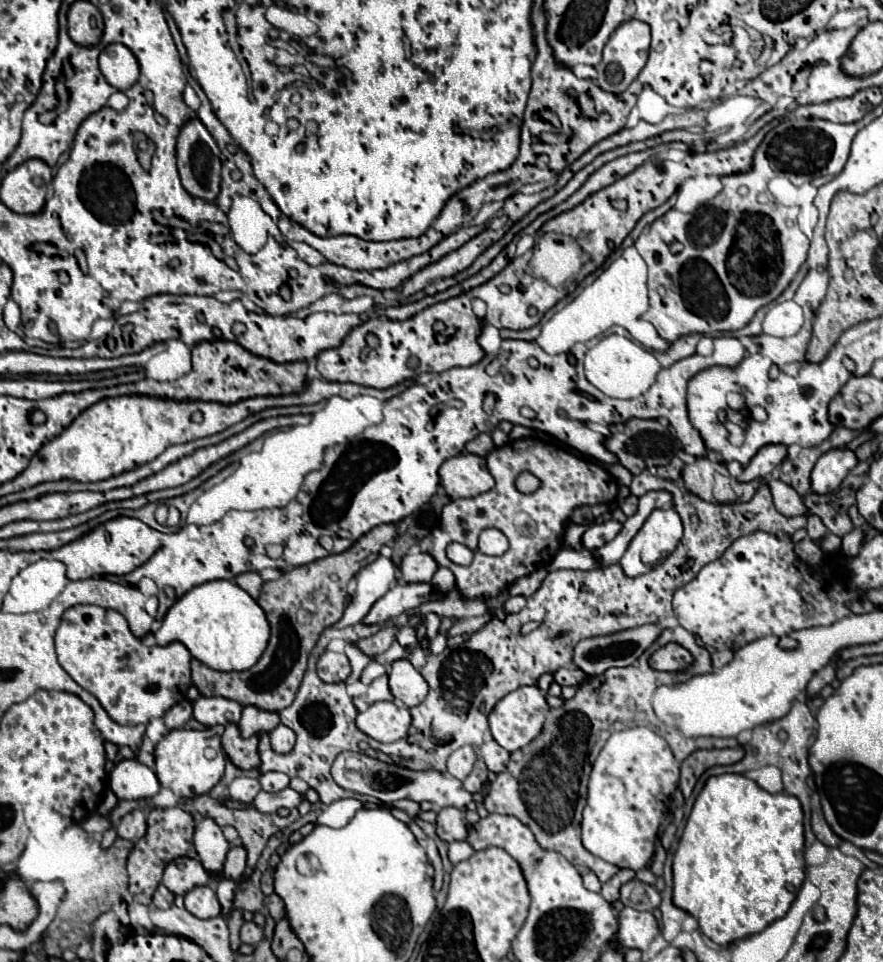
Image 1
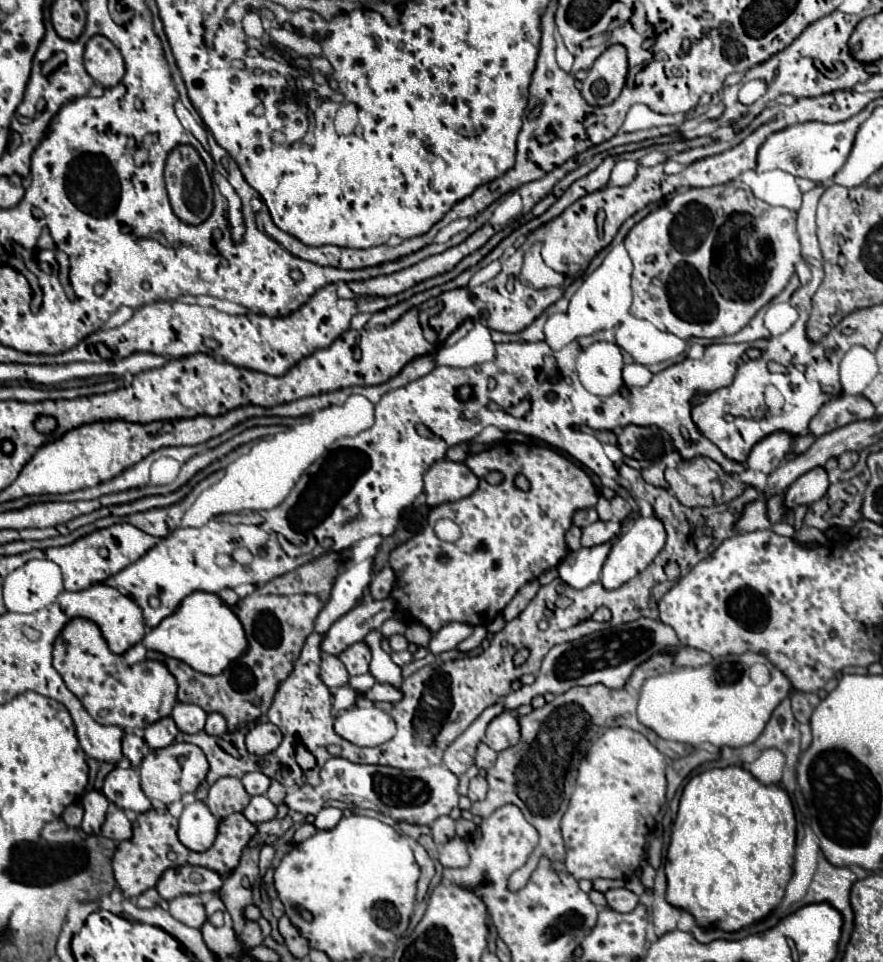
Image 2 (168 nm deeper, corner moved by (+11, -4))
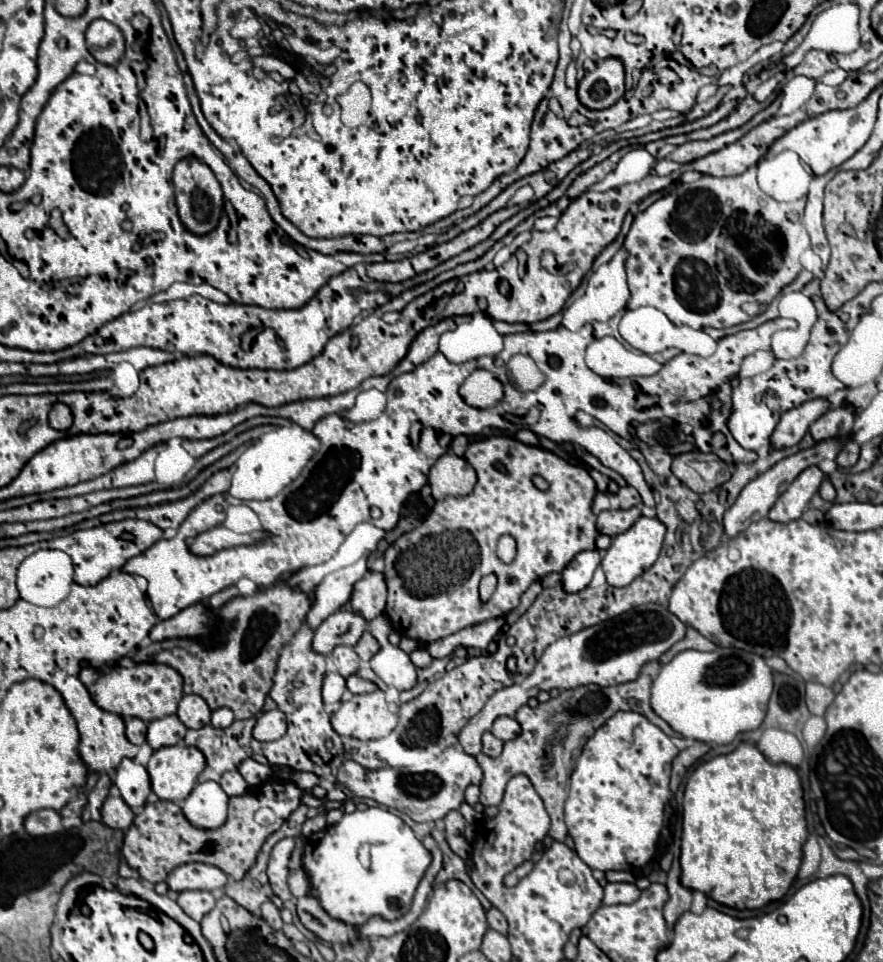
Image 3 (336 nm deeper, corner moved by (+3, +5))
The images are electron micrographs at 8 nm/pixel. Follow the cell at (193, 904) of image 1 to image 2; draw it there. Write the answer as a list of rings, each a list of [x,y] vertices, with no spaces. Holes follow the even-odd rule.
[[[180,895],[170,901],[170,915],[184,925],[202,927],[206,921],[206,911],[200,895]]]

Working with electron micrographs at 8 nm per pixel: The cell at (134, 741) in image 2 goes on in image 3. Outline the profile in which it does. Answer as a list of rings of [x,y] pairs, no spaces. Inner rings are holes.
[[[128,718],[126,720],[126,738],[132,744],[144,744],[146,742],[146,724],[138,718]]]

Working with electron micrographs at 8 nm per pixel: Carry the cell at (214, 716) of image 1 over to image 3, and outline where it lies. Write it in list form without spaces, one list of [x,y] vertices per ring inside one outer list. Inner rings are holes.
[[[188,694],[180,700],[178,704],[178,712],[176,716],[180,718],[180,722],[186,726],[186,728],[202,728],[210,722],[210,708],[206,704],[206,700],[202,700],[200,696],[194,696],[194,694]]]

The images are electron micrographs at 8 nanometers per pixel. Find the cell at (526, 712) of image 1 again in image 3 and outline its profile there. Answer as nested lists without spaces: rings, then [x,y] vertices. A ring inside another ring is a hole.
[[[500,716],[500,718],[496,718],[494,720],[494,724],[492,724],[492,728],[490,728],[490,732],[496,736],[496,738],[500,738],[500,740],[512,740],[512,738],[516,738],[518,734],[520,734],[520,724],[514,720],[514,718],[510,718],[510,716]]]

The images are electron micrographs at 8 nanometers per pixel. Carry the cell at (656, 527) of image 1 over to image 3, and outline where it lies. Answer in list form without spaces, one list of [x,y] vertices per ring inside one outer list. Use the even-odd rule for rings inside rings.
[[[640,516],[638,522],[624,534],[618,534],[610,544],[610,548],[602,554],[602,570],[606,574],[606,582],[610,586],[622,588],[628,586],[634,578],[638,578],[644,570],[648,570],[658,560],[664,534],[666,534],[666,526],[658,518],[646,518],[646,516]]]

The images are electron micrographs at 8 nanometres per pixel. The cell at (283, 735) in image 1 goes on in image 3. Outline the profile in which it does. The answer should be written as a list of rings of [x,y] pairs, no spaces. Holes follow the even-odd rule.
[[[282,710],[264,712],[254,726],[254,738],[260,742],[278,740],[284,734],[286,734],[286,716],[282,714]]]

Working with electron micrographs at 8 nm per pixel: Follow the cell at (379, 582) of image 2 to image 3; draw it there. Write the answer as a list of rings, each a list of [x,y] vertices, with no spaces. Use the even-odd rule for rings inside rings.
[[[368,572],[354,584],[350,608],[358,612],[366,622],[382,614],[386,606],[386,582],[380,572]]]

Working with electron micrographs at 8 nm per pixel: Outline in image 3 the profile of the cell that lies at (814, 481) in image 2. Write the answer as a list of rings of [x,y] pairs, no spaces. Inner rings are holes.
[[[810,466],[804,472],[798,474],[798,478],[786,488],[786,492],[776,500],[776,504],[770,508],[768,518],[774,522],[792,522],[802,516],[806,506],[810,504],[812,496],[818,492],[822,484],[822,470],[818,466]]]

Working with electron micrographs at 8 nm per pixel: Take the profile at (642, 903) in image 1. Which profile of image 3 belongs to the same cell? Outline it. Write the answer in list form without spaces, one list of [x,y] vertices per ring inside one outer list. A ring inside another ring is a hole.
[[[626,882],[606,884],[602,904],[606,904],[606,906],[630,904],[630,902],[636,902],[638,900],[638,894],[640,894],[640,890],[636,888],[636,884],[626,884]]]

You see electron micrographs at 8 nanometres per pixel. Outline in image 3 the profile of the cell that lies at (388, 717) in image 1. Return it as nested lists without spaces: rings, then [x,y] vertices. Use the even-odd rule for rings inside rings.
[[[382,690],[370,694],[354,694],[332,714],[332,728],[340,736],[358,740],[374,740],[388,736],[398,724],[398,706],[386,702]]]

